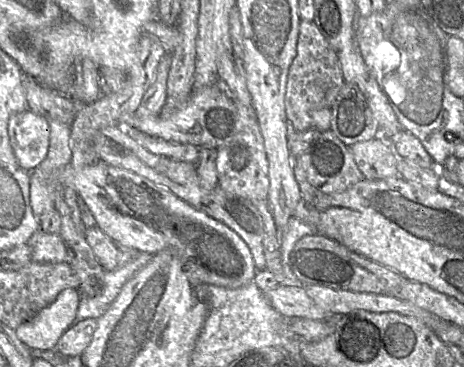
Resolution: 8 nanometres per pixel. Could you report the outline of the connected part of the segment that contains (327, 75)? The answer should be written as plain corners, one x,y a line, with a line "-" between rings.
300,21
297,53
290,65
285,93
285,111
295,132
314,128
311,112
332,107
343,85
338,53
329,45
313,21

